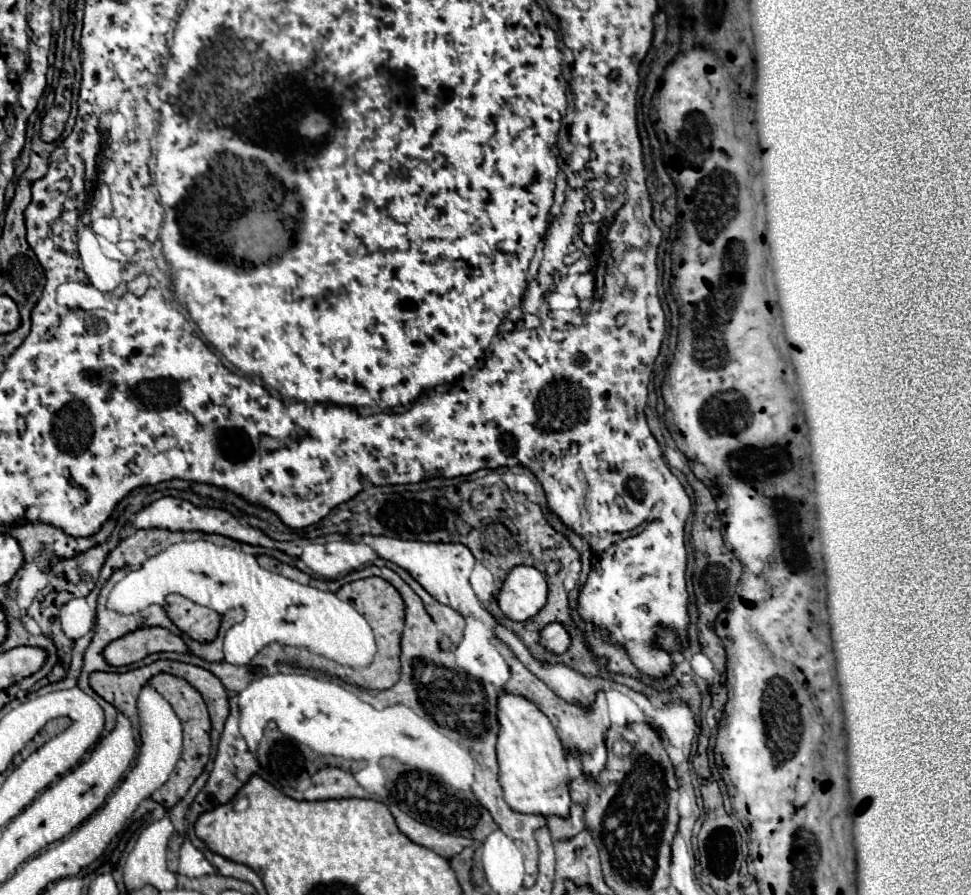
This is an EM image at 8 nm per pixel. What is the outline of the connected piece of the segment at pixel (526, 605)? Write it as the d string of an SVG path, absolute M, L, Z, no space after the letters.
M516 566L502 584L498 606L510 620L524 622L544 608L546 598L546 576L534 566Z

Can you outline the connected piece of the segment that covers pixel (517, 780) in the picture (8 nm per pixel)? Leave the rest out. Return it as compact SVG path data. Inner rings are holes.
M500 694L498 698L498 764L500 786L512 810L524 814L556 814L568 816L568 768L564 746L552 726L550 718L536 706L536 702L518 694Z

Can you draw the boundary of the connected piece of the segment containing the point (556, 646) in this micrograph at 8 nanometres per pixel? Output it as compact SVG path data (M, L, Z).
M556 622L556 624L548 624L548 626L542 630L540 642L542 642L548 650L552 650L554 654L562 654L562 652L566 652L566 650L570 648L572 638L568 636L566 628Z

